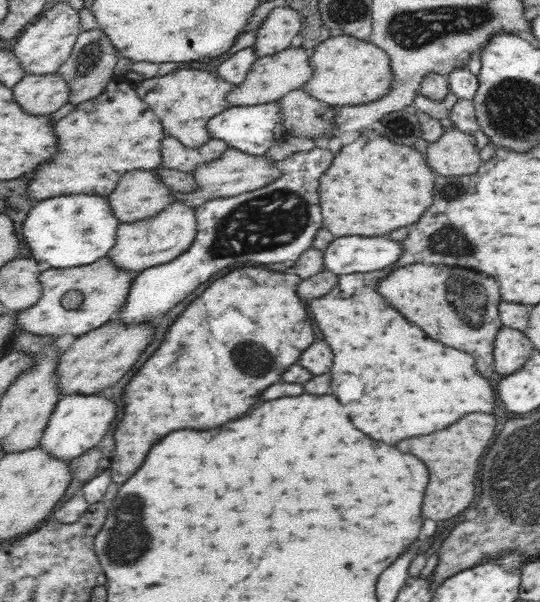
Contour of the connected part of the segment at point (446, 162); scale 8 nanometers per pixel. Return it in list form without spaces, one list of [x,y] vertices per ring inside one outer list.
[[[456,127],[445,128],[444,134],[436,142],[429,142],[424,156],[436,174],[461,177],[477,173],[483,163],[479,152],[474,136]]]

